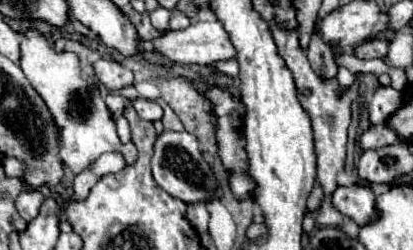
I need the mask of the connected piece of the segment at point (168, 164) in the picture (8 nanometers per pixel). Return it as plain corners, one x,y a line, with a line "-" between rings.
164,131
154,145
154,155
152,155
152,175
154,181
172,197
196,205
196,203
208,203
210,199
216,197
218,183
214,179
212,167
204,161
198,139
186,131
176,133
176,131

